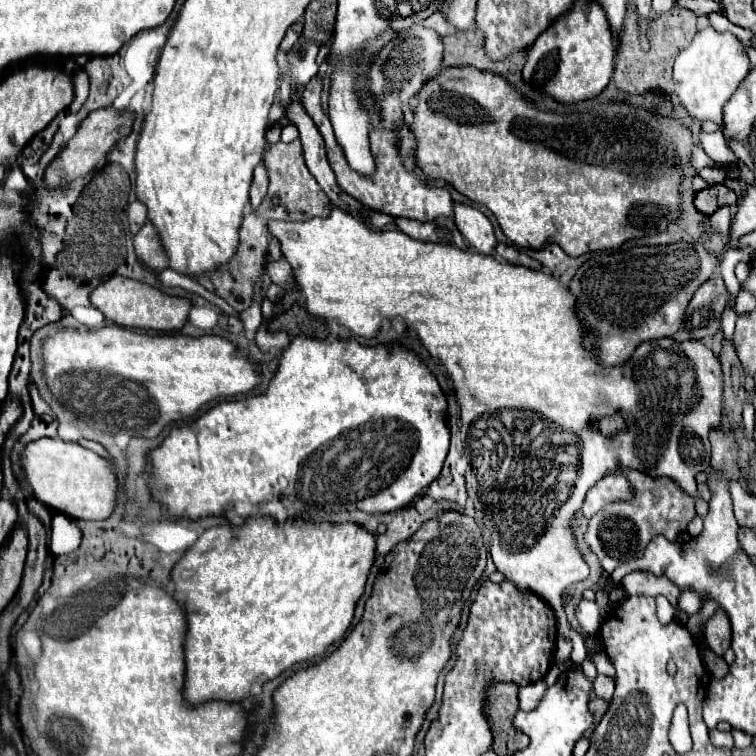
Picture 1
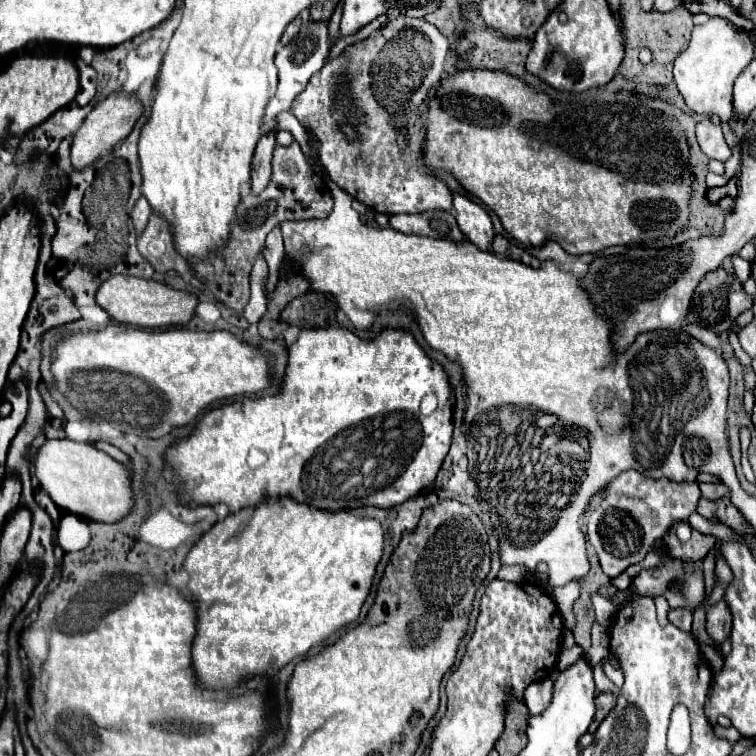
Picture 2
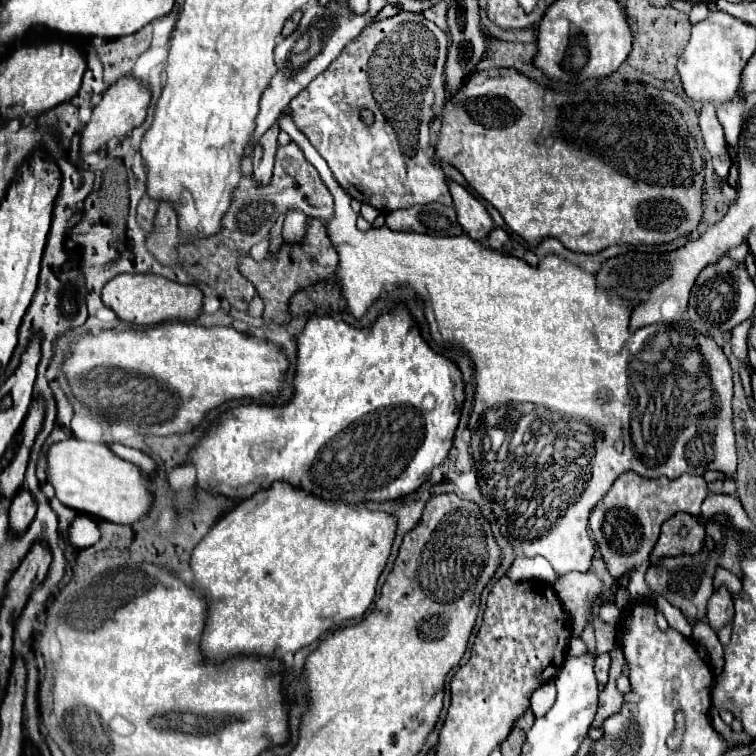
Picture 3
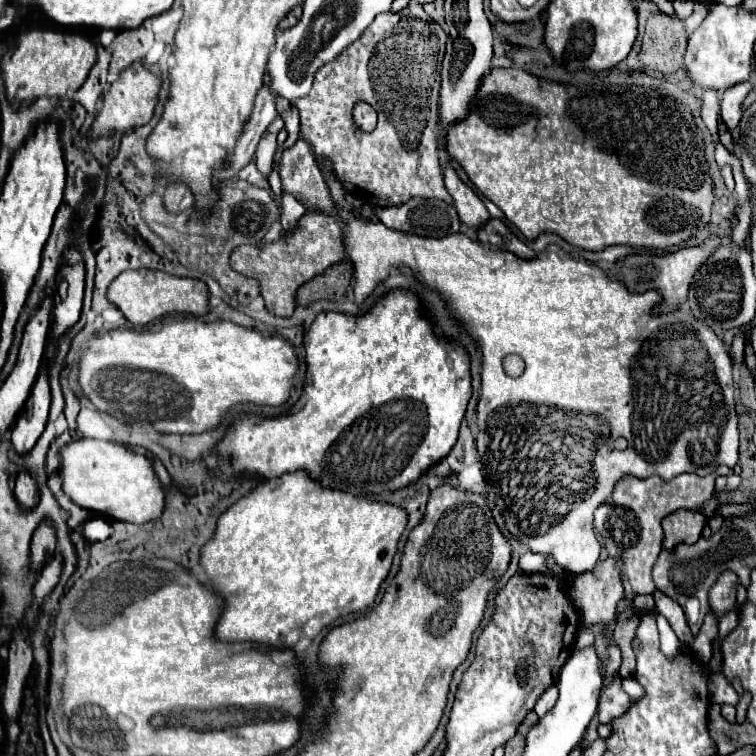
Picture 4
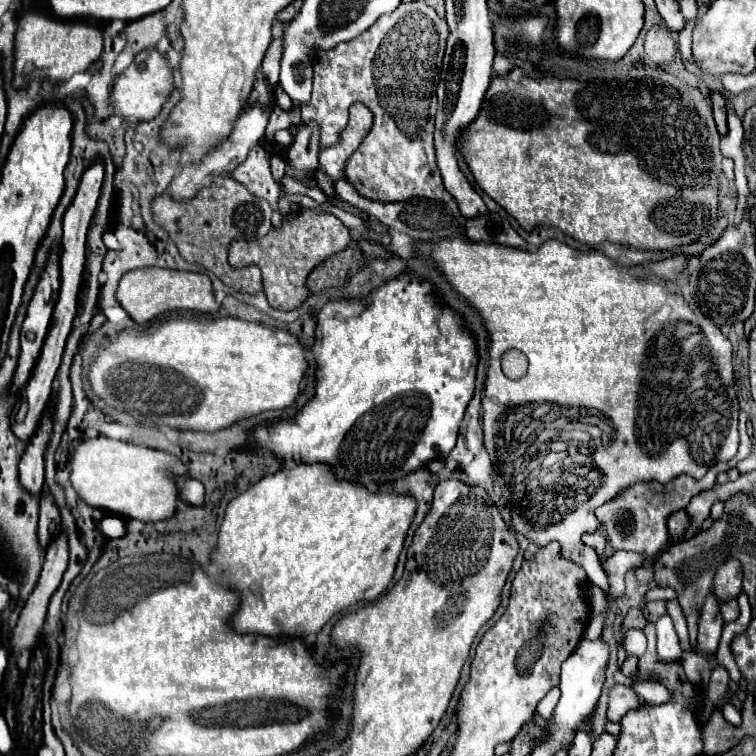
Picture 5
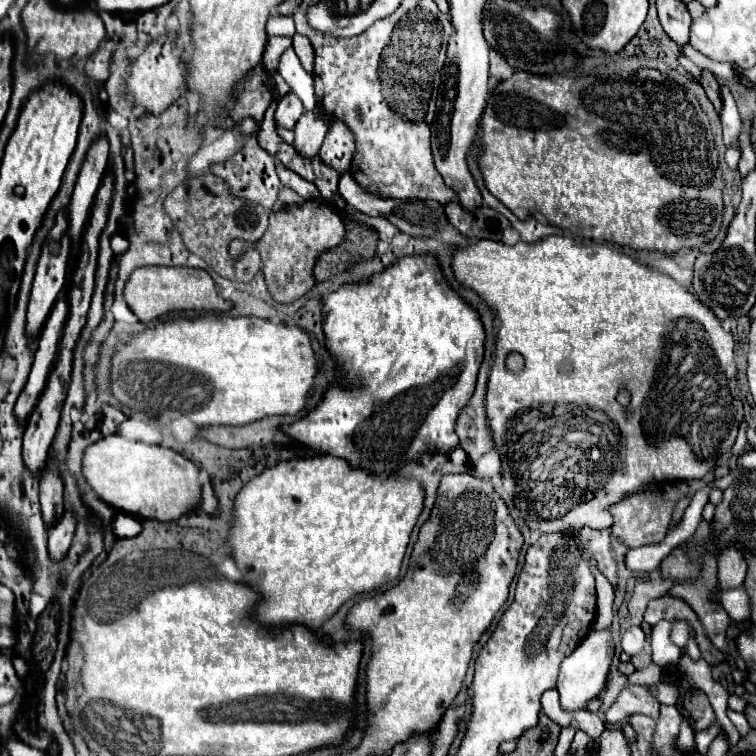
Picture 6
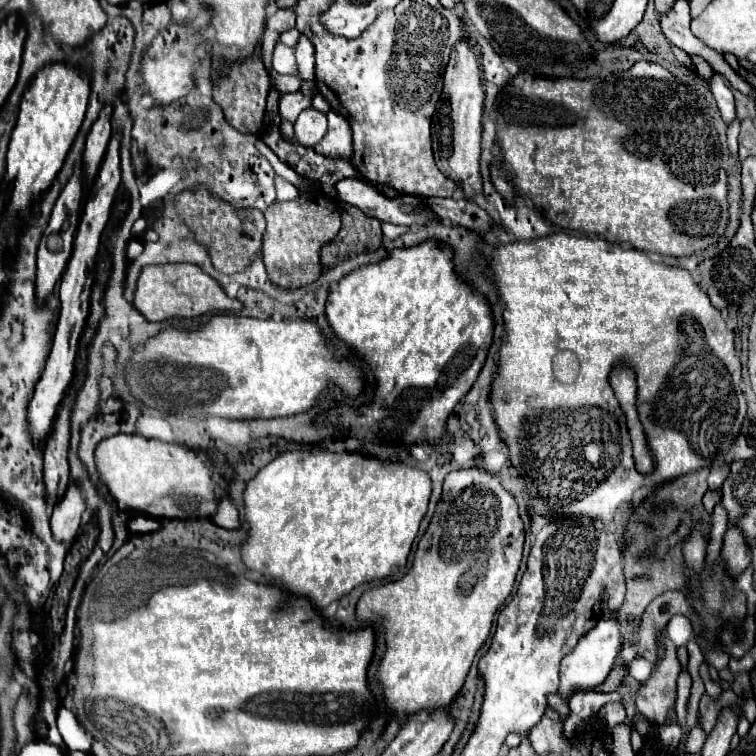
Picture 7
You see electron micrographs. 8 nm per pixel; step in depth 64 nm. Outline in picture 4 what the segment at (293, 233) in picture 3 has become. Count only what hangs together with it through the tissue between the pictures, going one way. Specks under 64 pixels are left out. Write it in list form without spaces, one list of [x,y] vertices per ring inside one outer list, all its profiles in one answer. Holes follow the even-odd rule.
[[[288,196],[288,202],[282,204],[282,226],[284,226],[284,230],[290,232],[300,218],[302,218],[302,204],[294,202],[294,198]]]

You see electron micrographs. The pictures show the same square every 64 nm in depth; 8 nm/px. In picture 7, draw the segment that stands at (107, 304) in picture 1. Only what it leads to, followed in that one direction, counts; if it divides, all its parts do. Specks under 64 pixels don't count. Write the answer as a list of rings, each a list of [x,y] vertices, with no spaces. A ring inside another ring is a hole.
[[[162,264],[144,268],[138,278],[134,306],[148,322],[162,322],[168,318],[198,318],[208,312],[230,312],[244,308],[244,304],[230,298],[212,276],[192,264]]]

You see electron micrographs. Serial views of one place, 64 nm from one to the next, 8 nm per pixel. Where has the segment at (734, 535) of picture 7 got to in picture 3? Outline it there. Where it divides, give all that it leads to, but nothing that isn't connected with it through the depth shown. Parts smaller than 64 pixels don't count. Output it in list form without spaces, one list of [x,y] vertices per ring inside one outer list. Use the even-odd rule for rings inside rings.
[[[720,586],[708,600],[708,624],[712,630],[720,630],[726,622],[734,618],[734,600],[726,586]]]

